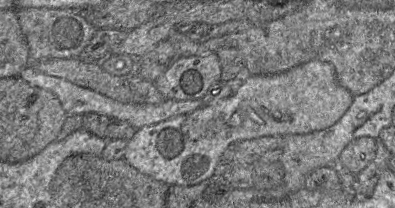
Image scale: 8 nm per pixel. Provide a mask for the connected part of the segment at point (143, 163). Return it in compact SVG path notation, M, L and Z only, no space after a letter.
M311 60L281 73L251 75L227 98L214 104L203 105L188 114L137 129L128 140L123 159L139 172L169 186L196 185L214 175L221 155L230 144L265 136L283 137L287 134L307 134L324 130L344 115L353 98L352 93L337 82L335 67L329 62Z

